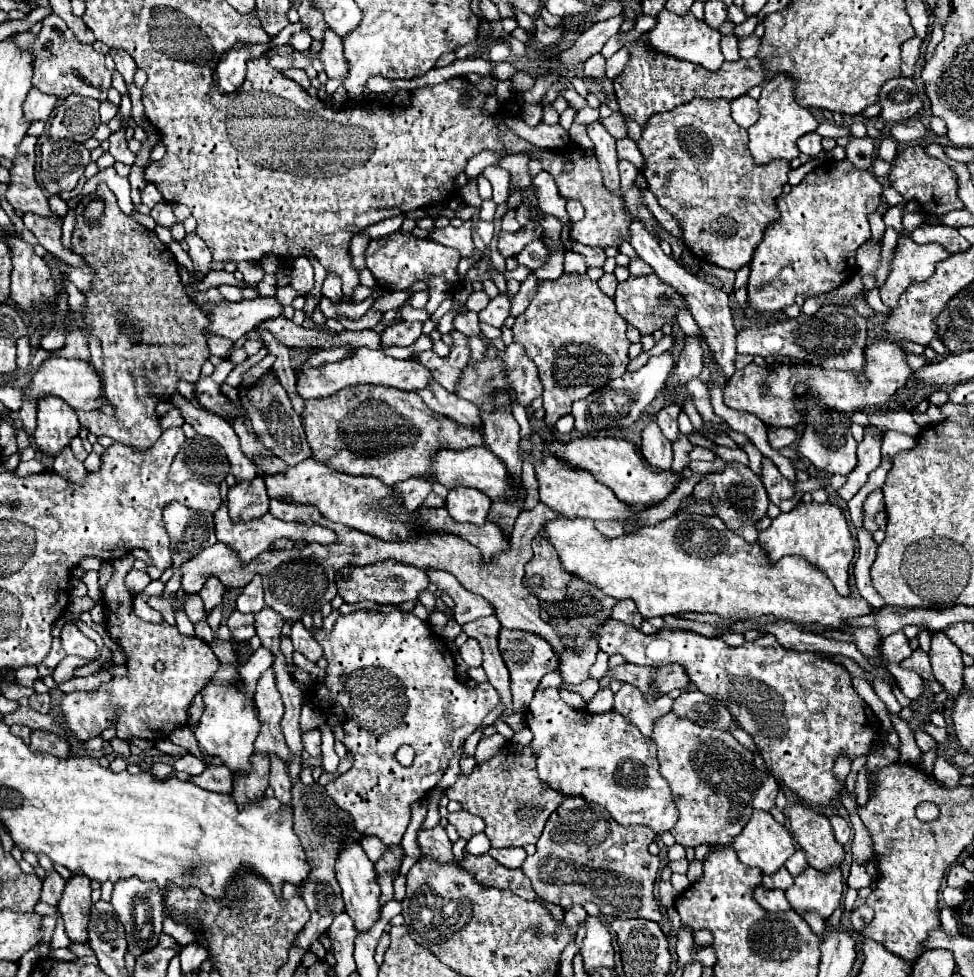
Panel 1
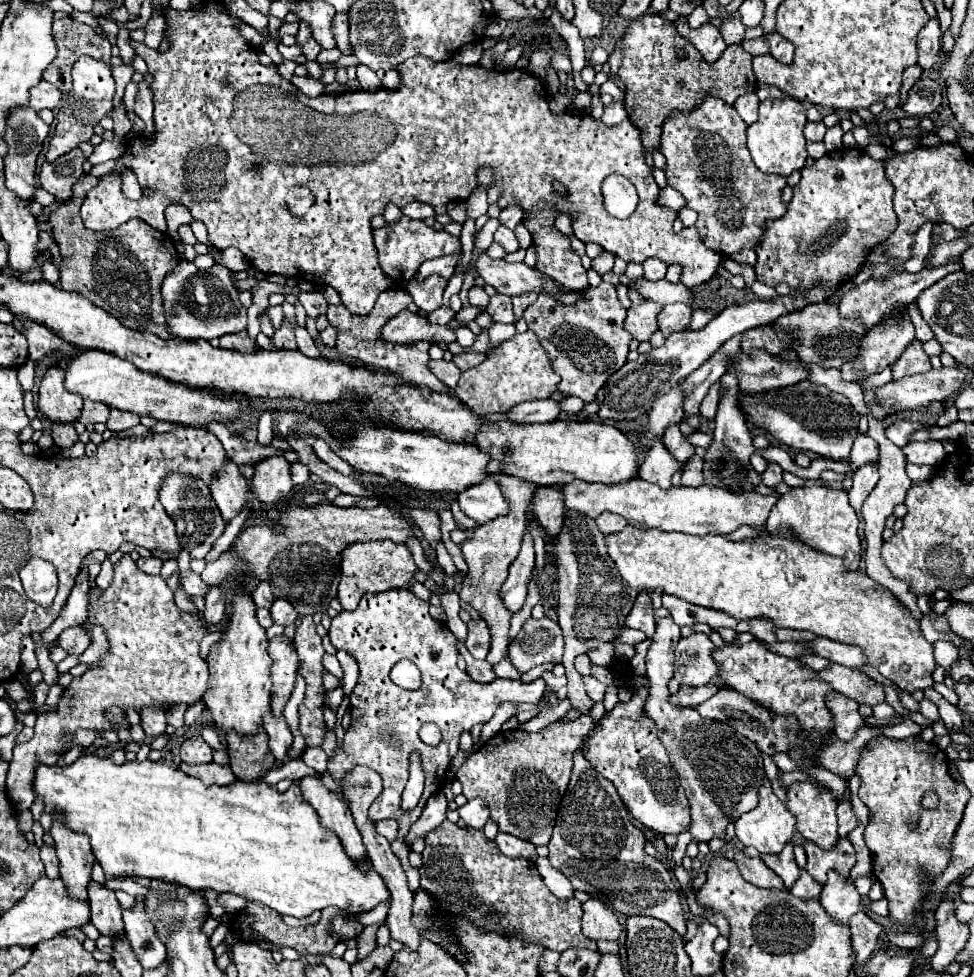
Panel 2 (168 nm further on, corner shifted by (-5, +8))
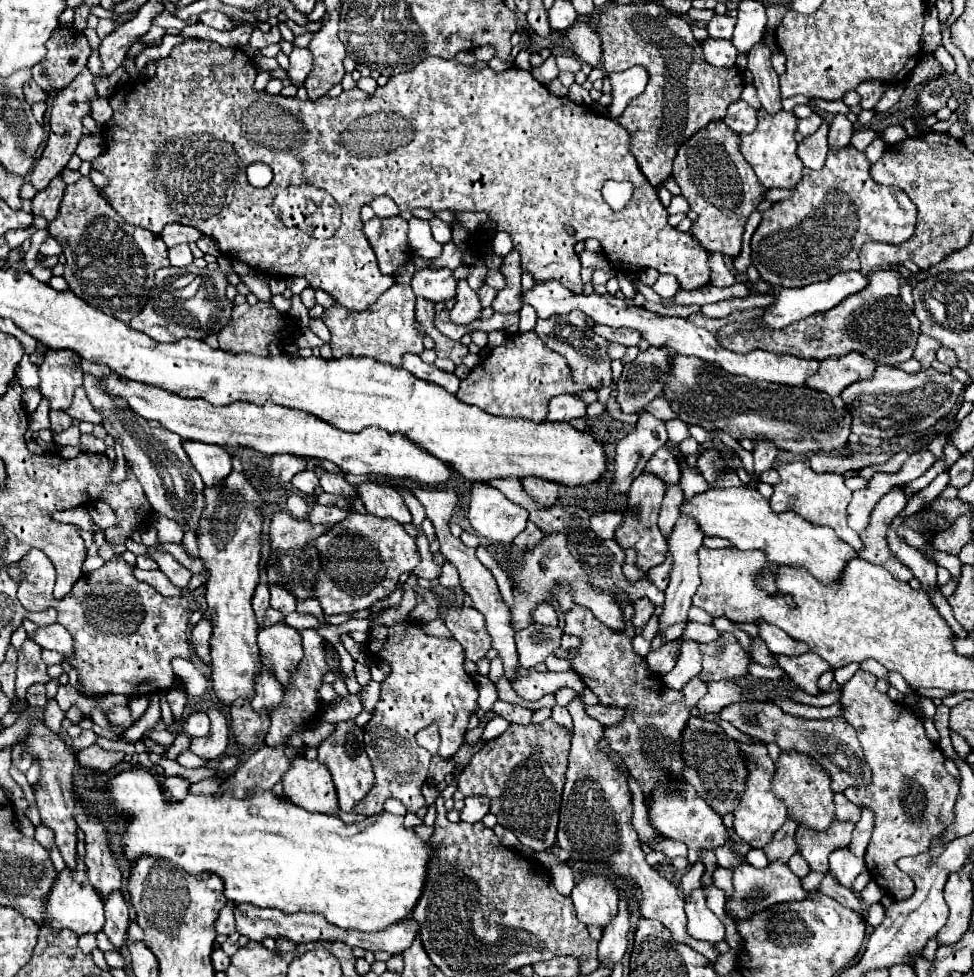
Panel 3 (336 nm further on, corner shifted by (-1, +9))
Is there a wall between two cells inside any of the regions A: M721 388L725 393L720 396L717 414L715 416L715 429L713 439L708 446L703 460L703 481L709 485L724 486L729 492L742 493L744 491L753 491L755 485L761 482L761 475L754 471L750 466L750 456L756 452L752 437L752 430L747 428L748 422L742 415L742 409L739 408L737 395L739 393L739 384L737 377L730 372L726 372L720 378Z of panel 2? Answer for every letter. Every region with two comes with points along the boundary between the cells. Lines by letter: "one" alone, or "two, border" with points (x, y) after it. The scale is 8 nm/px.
A: one

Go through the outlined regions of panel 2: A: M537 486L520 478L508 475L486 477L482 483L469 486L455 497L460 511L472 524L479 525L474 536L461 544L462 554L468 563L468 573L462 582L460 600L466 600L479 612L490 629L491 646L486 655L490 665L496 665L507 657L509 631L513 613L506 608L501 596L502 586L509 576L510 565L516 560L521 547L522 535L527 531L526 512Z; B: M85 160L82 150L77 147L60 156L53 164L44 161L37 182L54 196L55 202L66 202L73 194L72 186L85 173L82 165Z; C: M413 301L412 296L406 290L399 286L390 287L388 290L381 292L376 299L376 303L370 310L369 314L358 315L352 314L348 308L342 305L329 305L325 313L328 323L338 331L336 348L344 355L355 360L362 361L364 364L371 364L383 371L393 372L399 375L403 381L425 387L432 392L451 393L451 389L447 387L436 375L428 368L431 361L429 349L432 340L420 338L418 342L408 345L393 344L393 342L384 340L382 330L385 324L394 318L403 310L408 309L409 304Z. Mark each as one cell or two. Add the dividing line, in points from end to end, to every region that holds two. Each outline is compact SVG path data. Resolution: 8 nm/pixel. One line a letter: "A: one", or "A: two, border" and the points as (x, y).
A: two, border (493, 476), (501, 495), (507, 502), (508, 511), (504, 515), (491, 519), (479, 526)
B: one
C: one

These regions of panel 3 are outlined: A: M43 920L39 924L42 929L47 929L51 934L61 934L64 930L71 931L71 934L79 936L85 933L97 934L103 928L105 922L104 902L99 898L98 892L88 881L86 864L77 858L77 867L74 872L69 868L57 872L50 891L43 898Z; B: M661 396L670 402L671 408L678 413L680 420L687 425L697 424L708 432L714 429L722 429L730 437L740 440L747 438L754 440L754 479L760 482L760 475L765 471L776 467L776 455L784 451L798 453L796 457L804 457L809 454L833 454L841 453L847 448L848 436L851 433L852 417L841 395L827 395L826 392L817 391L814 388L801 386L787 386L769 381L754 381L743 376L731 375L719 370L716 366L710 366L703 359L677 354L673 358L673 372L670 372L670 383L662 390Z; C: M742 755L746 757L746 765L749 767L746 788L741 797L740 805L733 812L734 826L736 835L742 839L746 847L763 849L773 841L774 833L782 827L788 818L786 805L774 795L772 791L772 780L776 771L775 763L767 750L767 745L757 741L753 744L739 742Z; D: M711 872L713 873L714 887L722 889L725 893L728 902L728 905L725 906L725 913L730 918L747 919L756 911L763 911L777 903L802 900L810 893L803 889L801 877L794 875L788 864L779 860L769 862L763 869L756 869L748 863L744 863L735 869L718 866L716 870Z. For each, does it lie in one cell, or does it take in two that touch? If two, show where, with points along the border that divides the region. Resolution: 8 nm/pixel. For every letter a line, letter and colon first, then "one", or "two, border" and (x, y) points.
A: one
B: two, border (754, 441), (756, 439), (766, 439), (780, 453)
C: one
D: two, border (731, 869), (733, 890), (728, 902)

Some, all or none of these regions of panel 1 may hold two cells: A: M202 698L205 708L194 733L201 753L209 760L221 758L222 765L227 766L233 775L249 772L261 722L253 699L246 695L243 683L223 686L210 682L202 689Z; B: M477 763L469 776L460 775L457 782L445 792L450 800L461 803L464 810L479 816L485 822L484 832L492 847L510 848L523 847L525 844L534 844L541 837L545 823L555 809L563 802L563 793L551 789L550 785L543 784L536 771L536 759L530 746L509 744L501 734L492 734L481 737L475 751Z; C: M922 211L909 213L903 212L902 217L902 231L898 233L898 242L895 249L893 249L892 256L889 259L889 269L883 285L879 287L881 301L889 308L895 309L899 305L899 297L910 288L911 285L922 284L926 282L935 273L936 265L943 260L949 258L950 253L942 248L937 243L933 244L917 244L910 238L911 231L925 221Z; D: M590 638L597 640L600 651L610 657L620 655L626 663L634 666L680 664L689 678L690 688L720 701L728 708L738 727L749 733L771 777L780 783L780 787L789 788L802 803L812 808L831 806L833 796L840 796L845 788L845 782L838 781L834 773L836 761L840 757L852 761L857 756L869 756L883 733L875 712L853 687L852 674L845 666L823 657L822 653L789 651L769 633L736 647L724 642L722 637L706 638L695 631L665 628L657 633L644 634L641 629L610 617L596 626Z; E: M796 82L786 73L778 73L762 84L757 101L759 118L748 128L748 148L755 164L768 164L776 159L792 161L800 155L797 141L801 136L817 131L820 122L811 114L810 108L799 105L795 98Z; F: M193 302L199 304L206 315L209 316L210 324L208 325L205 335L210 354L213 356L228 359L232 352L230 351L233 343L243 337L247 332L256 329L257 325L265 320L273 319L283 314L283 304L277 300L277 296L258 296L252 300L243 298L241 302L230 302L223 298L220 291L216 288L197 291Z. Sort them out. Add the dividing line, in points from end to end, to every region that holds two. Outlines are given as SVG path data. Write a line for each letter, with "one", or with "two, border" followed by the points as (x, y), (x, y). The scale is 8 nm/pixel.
A: one
B: two, border (508, 743), (489, 759), (476, 766)
C: one
D: one
E: one
F: two, border (205, 333), (211, 332), (222, 335), (233, 342)

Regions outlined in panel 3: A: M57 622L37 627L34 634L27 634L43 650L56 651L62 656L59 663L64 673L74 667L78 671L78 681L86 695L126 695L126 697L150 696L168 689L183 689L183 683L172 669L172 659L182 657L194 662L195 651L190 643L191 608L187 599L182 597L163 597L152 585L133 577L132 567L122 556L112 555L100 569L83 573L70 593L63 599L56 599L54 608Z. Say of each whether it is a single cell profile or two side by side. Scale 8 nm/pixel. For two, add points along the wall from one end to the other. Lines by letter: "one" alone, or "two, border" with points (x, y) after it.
A: two, border (56, 622), (59, 622), (73, 639), (73, 654), (68, 659), (71, 666)

